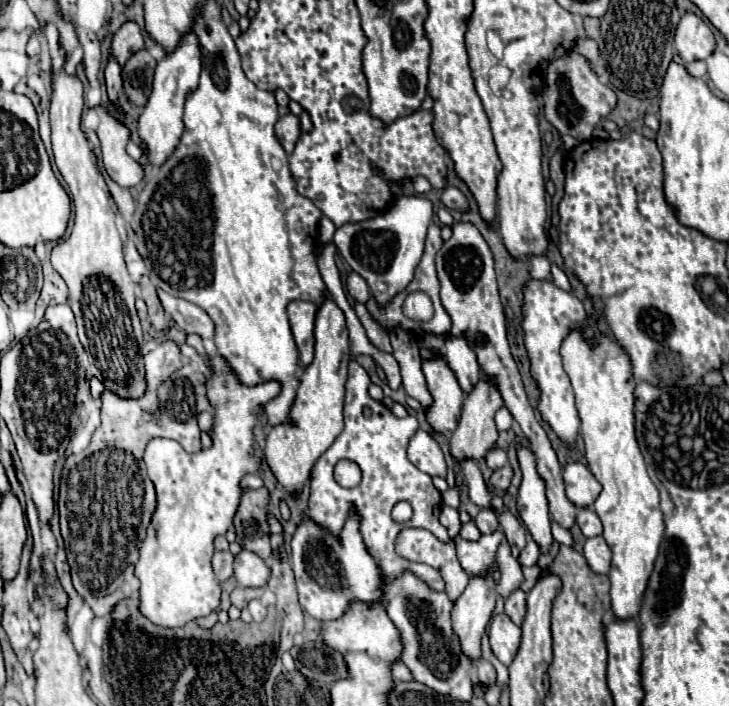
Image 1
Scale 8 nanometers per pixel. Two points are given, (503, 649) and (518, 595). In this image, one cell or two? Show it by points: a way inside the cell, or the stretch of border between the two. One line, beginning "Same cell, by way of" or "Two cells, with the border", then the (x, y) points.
Two cells, with the border (503, 610), (505, 614), (508, 615), (508, 617), (510, 617), (510, 619), (516, 625), (521, 626)

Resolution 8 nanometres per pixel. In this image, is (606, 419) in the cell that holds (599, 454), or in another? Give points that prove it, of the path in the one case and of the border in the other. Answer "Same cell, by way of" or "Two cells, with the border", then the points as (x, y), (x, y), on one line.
Same cell, by way of (595, 434)

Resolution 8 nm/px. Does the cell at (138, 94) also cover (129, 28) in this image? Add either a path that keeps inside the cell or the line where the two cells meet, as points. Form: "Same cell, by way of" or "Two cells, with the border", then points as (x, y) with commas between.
Two cells, with the border (122, 67), (128, 62), (128, 59), (134, 53), (137, 53), (138, 51), (141, 51), (143, 48), (145, 48)

